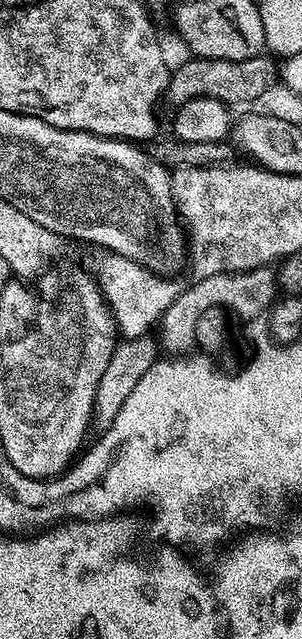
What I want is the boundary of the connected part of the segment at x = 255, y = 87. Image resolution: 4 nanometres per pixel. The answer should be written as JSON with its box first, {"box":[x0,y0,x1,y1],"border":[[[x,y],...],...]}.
{"box":[164,54,279,106],"border":[[[262,54],[252,56],[246,60],[216,60],[215,58],[203,58],[193,56],[182,62],[178,68],[172,69],[169,77],[169,87],[165,89],[164,99],[170,100],[173,106],[180,106],[185,102],[191,102],[193,98],[215,98],[219,102],[236,106],[236,104],[253,104],[261,100],[273,88],[273,83],[279,80],[279,64],[272,55]]]}

